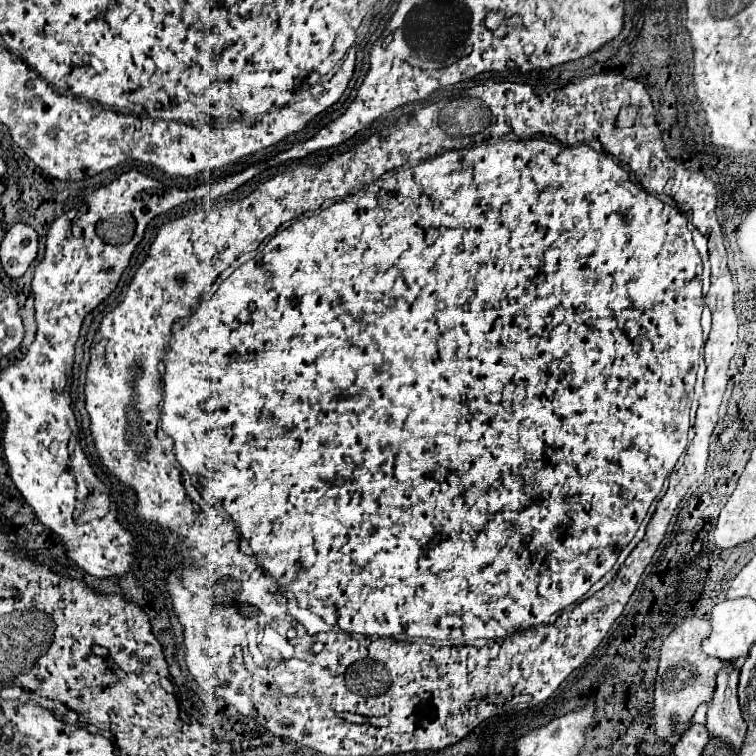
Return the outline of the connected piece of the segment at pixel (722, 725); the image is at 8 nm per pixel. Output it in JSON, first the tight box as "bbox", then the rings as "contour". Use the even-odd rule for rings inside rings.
{"bbox":[705,661,747,749],"contour":[[[733,661],[727,665],[727,669],[719,671],[717,687],[713,699],[709,701],[705,727],[709,729],[711,737],[719,737],[727,741],[731,747],[741,749],[743,737],[747,733],[747,723],[741,717],[737,683],[739,683],[739,663]]]}

